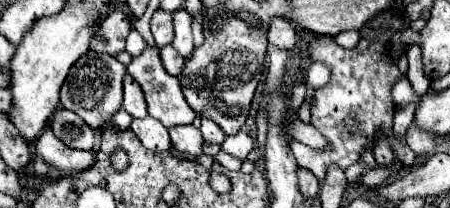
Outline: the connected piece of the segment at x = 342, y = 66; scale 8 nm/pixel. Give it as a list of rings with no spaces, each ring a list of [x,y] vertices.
[[[359,32],[361,40],[353,50],[341,48],[333,38],[319,36],[309,44],[309,54],[315,62],[325,62],[331,66],[331,82],[315,90],[315,104],[311,108],[311,124],[331,140],[331,152],[313,152],[301,142],[291,142],[291,150],[301,168],[311,170],[317,178],[325,176],[329,164],[347,168],[359,160],[363,148],[371,148],[375,142],[375,132],[383,130],[391,136],[391,122],[395,112],[395,102],[391,98],[391,86],[401,76],[397,62],[385,54],[385,46],[391,34]]]

